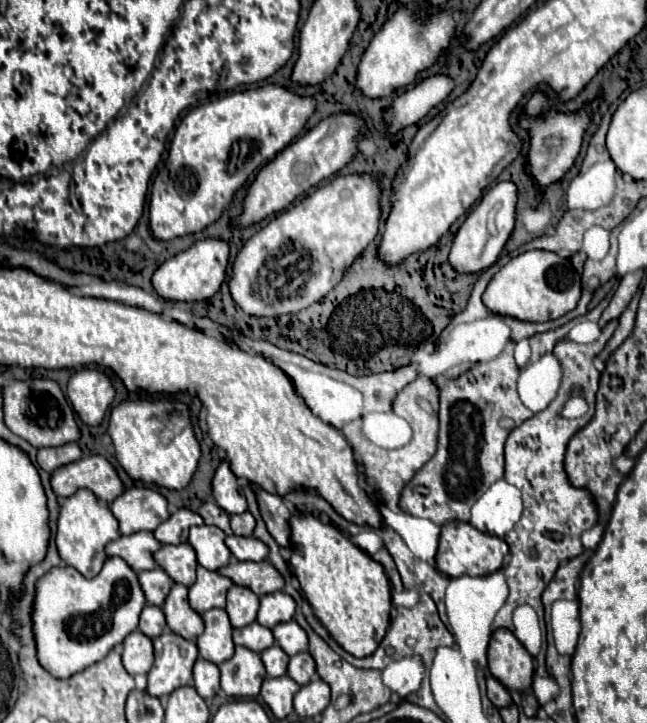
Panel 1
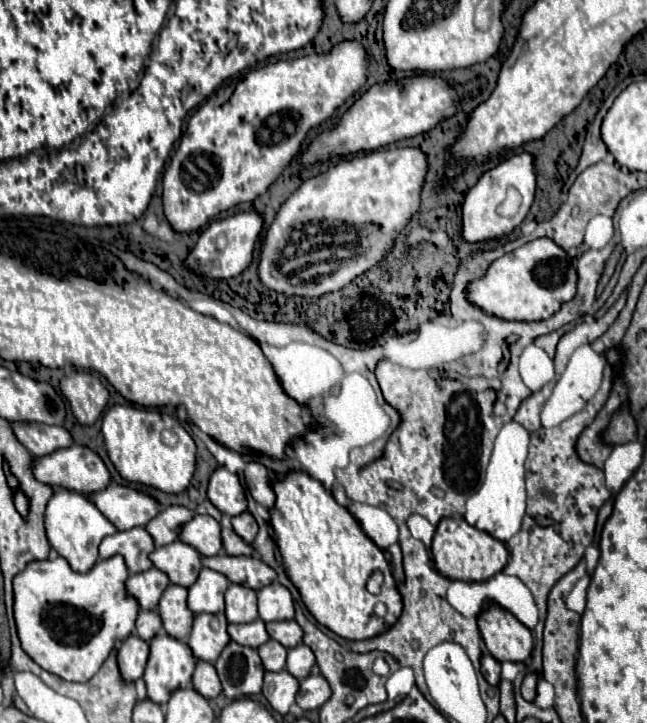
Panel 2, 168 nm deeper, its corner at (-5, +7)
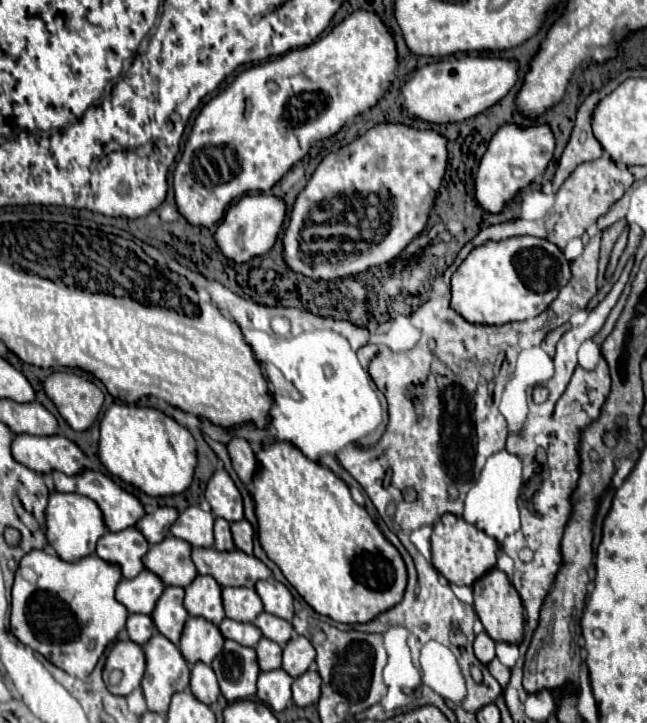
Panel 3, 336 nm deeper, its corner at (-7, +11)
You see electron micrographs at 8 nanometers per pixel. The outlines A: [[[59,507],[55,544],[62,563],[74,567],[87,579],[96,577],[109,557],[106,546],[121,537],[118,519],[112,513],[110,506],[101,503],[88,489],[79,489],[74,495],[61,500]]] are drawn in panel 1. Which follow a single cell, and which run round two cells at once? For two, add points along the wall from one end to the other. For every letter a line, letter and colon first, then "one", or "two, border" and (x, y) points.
A: one

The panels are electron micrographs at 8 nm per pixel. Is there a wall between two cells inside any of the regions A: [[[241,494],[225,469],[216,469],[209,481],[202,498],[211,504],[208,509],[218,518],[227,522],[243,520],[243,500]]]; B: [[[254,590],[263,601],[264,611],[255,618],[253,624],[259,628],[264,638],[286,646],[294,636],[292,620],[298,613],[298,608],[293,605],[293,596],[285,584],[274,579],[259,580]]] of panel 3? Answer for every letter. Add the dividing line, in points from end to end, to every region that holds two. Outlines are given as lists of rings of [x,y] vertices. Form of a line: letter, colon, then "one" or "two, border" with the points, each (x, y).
A: one
B: two, border (264, 611), (273, 613), (291, 622)

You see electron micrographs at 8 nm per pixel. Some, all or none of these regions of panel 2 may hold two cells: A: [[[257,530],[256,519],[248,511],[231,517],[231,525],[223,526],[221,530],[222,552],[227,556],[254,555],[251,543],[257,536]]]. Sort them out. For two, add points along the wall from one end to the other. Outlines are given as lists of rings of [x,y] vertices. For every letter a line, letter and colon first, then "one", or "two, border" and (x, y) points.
A: two, border (231, 524), (232, 529), (250, 545)

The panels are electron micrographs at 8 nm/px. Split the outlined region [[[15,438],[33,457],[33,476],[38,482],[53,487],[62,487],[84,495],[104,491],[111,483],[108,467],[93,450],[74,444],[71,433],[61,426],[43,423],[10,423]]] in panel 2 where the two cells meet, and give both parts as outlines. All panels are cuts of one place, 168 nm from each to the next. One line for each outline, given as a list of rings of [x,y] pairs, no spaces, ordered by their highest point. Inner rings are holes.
[[[10,423],[15,438],[32,457],[41,457],[73,445],[71,433],[61,426],[43,423]]]
[[[74,444],[67,448],[55,450],[47,456],[33,457],[32,463],[33,476],[38,482],[47,484],[53,487],[62,487],[67,490],[72,490],[84,495],[89,495],[92,492],[104,491],[108,484],[111,483],[111,476],[108,467],[101,457],[93,450]]]

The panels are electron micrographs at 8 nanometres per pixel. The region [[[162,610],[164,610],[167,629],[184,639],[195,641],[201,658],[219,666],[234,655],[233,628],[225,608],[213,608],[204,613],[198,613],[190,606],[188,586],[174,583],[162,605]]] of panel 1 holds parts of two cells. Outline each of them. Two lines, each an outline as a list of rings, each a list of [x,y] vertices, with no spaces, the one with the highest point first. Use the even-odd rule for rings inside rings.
[[[174,583],[164,605],[162,605],[166,618],[167,629],[195,641],[197,636],[204,632],[204,620],[201,613],[192,609],[189,603],[189,588],[182,583]]]
[[[213,608],[201,615],[205,628],[195,639],[199,656],[219,666],[235,653],[232,624],[225,608]]]

